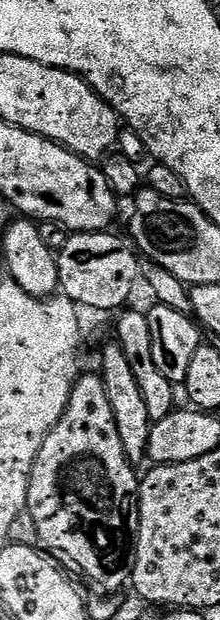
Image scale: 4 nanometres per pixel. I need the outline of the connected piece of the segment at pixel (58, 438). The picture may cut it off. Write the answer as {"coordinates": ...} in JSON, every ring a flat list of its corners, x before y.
{"coordinates":[[83,373,74,383,66,411,48,432,30,473,26,510,34,521,38,542,47,551,55,550,50,552,63,554,72,565,79,566,102,592,118,592,114,590,120,589,125,582,127,585,134,573,139,485,139,475,126,458,124,444,120,444,116,416,112,412,112,404,108,401,108,392,102,379,97,373]]}

